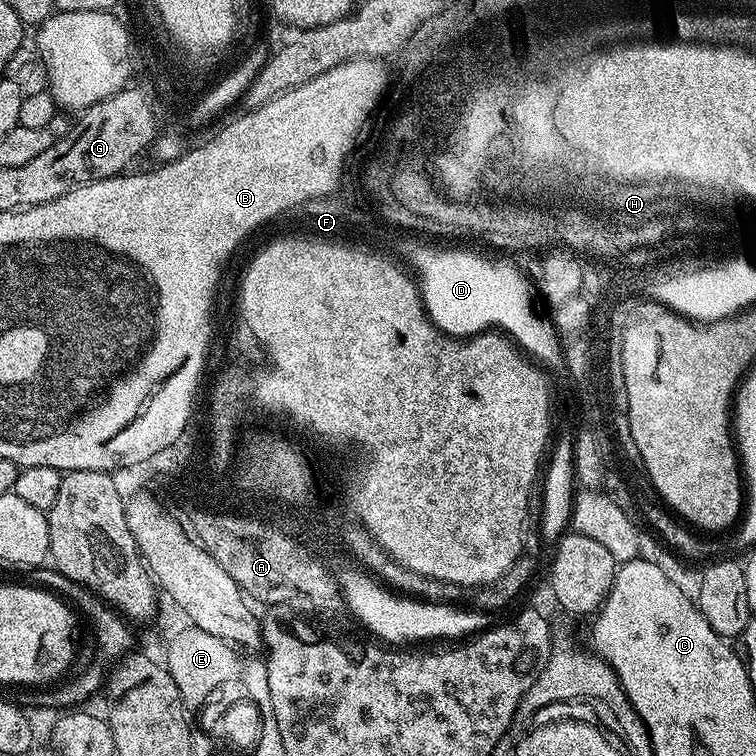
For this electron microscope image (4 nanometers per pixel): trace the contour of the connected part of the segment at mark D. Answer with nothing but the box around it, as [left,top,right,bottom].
[411,246,561,365]

